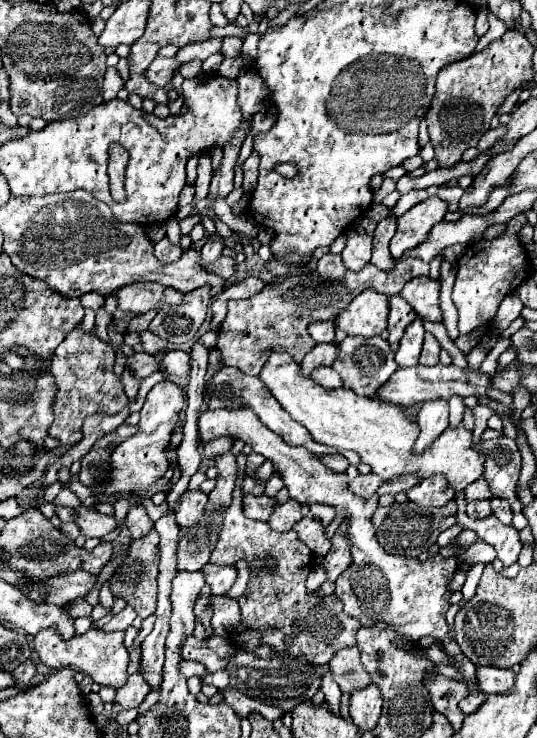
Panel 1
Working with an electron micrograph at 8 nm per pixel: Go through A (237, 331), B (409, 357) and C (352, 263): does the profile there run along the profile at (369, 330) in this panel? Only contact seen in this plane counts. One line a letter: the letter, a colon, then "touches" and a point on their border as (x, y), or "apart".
A: touches (358, 294)
B: apart
C: apart

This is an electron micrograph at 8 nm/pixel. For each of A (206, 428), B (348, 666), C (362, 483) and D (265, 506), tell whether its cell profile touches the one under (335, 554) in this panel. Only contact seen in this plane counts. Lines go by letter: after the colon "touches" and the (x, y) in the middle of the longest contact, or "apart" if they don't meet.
A: touches (348, 549)
B: apart
C: apart
D: apart

